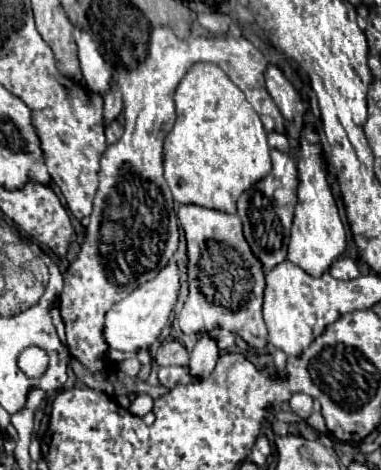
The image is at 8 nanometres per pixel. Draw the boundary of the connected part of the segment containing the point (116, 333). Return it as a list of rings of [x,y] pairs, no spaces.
[[[171,263],[155,279],[137,287],[125,299],[125,307],[123,307],[125,313],[109,313],[109,319],[105,319],[105,327],[103,327],[103,339],[109,345],[109,349],[117,349],[130,355],[139,349],[151,351],[151,347],[157,347],[161,339],[161,331],[169,323],[169,315],[173,313],[177,297],[179,297],[179,269],[175,263]]]

